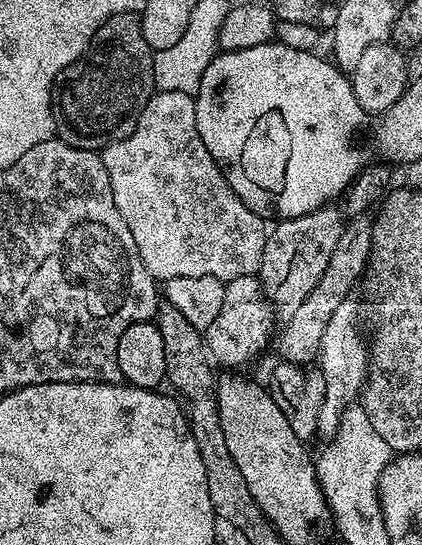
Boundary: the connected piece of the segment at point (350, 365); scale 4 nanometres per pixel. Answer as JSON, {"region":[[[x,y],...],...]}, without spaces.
{"region":[[[348,298],[338,306],[336,313],[332,313],[332,321],[328,321],[322,338],[320,370],[326,382],[326,396],[318,418],[318,435],[326,441],[334,439],[344,412],[359,398],[362,388],[365,387],[370,369],[370,349],[367,340],[362,340],[362,327],[358,324],[358,307],[354,302],[353,298]]]}

